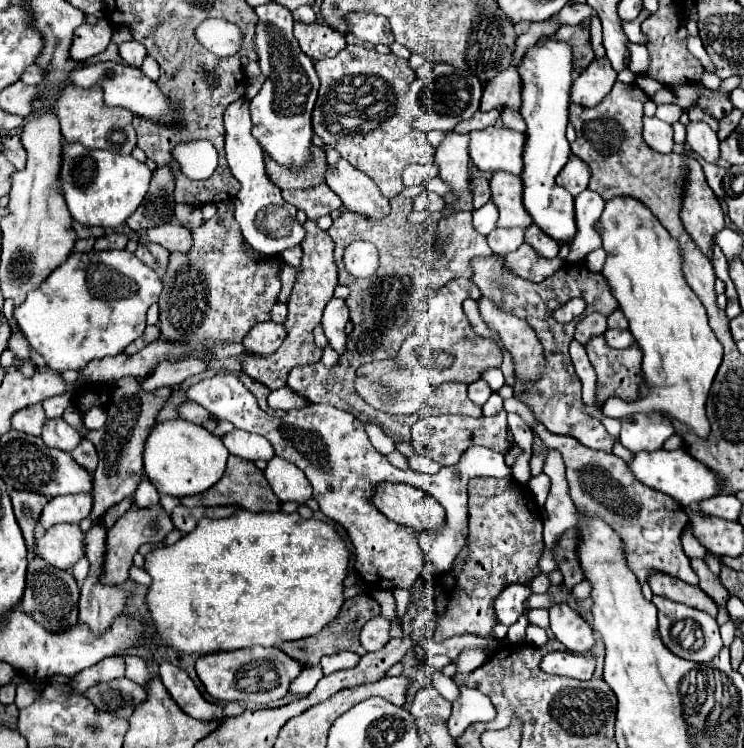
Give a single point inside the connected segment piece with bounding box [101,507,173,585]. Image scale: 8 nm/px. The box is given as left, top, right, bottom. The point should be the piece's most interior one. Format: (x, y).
(133, 529)

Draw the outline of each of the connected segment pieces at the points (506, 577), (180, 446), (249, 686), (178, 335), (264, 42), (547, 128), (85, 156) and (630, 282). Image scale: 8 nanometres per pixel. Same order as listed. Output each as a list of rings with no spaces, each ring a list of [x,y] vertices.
[[[473,477],[469,481],[469,557],[461,569],[453,569],[451,573],[439,575],[433,581],[425,583],[419,609],[433,611],[439,619],[439,629],[431,635],[433,641],[443,641],[453,635],[463,633],[492,636],[493,627],[498,624],[492,602],[505,587],[511,583],[529,583],[535,575],[539,575],[537,561],[543,551],[543,517],[541,509],[535,503],[535,497],[519,485],[513,477],[493,479],[493,477]]]
[[[169,419],[163,423],[155,423],[149,431],[149,439],[145,441],[143,461],[145,475],[155,485],[155,489],[163,495],[185,497],[197,495],[213,487],[225,471],[229,451],[219,437],[185,419]]]
[[[251,647],[229,653],[213,653],[199,657],[195,671],[205,685],[207,693],[219,701],[243,701],[251,705],[267,705],[287,695],[289,681],[295,679],[301,671],[301,665],[287,657],[277,647]]]
[[[229,201],[217,203],[217,213],[205,221],[201,227],[193,229],[193,247],[191,253],[173,253],[169,259],[169,267],[163,275],[163,293],[159,297],[159,323],[161,335],[169,341],[183,341],[191,347],[207,341],[207,347],[213,341],[235,341],[239,343],[247,331],[257,321],[269,319],[269,309],[275,305],[281,281],[277,277],[277,263],[275,261],[259,261],[251,255],[245,255],[241,247],[243,235],[229,211]]]
[[[267,3],[255,7],[255,13],[259,15],[259,23],[255,27],[253,41],[265,83],[253,101],[249,101],[253,121],[251,133],[275,163],[281,163],[281,167],[291,171],[301,171],[307,163],[311,163],[311,145],[315,135],[311,113],[317,99],[319,79],[313,61],[297,45],[291,11],[277,3]]]
[[[547,41],[545,45],[535,45],[527,49],[523,63],[521,63],[521,79],[523,79],[523,105],[521,105],[521,115],[527,123],[525,131],[525,149],[523,149],[523,205],[527,213],[533,217],[533,223],[547,233],[551,239],[563,243],[571,241],[577,233],[575,227],[575,211],[573,211],[573,195],[559,187],[555,183],[555,177],[563,169],[563,165],[569,161],[571,149],[569,141],[565,139],[565,127],[569,123],[567,111],[569,111],[569,89],[573,81],[573,65],[571,65],[571,47],[563,41]]]
[[[79,143],[63,145],[61,189],[71,217],[85,227],[121,227],[141,205],[149,191],[151,171],[131,155],[117,155],[103,149],[85,149]]]
[[[611,199],[605,203],[605,211],[599,217],[603,249],[607,251],[607,261],[603,267],[603,277],[613,289],[615,299],[623,315],[629,321],[629,331],[643,351],[643,373],[645,383],[641,383],[641,395],[635,399],[633,411],[651,415],[669,415],[679,423],[687,425],[695,435],[703,439],[709,435],[709,419],[705,415],[705,403],[715,379],[715,373],[723,359],[723,347],[715,339],[703,303],[697,299],[695,291],[685,283],[681,273],[681,253],[675,239],[657,221],[655,215],[637,199]]]

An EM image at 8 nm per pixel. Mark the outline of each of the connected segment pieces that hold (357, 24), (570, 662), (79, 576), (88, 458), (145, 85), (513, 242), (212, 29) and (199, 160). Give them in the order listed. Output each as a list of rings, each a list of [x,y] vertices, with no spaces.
[[[349,13],[349,25],[351,25],[351,33],[371,45],[391,45],[393,39],[393,31],[389,27],[389,21],[381,15],[373,15],[373,13]]]
[[[555,651],[547,654],[541,661],[541,669],[551,675],[563,675],[587,681],[593,675],[593,657],[573,657],[570,652]]]
[[[83,555],[83,557],[73,565],[73,577],[81,583],[81,581],[87,577],[87,573],[89,573],[89,559],[87,559],[87,555]]]
[[[83,439],[79,445],[77,445],[77,449],[71,453],[71,457],[81,465],[81,467],[85,467],[87,471],[95,471],[95,467],[97,467],[97,451],[95,451],[95,447],[93,447],[93,443],[89,441],[89,439]]]
[[[105,61],[105,63],[87,65],[83,69],[73,69],[69,81],[83,87],[83,89],[91,89],[93,85],[101,87],[105,91],[105,105],[107,107],[123,107],[123,109],[129,109],[135,115],[147,117],[147,119],[151,119],[155,123],[161,123],[161,125],[169,125],[169,119],[173,119],[169,101],[157,89],[157,83],[153,83],[147,75],[143,75],[141,69],[133,69],[133,67],[123,65],[123,63]]]
[[[493,229],[487,235],[487,243],[495,255],[517,251],[523,243],[523,229]]]
[[[209,19],[197,27],[197,39],[217,55],[235,55],[241,47],[241,31],[223,19]]]
[[[187,141],[177,143],[171,151],[171,157],[177,161],[183,175],[209,177],[217,167],[217,151],[209,141]]]

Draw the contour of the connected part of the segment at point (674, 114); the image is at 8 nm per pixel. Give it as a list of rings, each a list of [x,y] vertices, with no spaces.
[[[657,105],[655,117],[661,121],[667,121],[667,123],[675,123],[681,113],[683,113],[683,109],[677,105]]]

